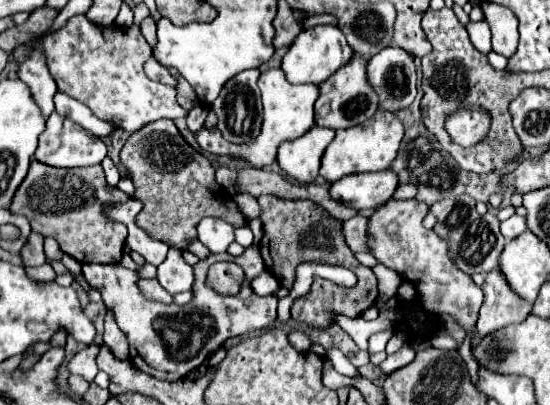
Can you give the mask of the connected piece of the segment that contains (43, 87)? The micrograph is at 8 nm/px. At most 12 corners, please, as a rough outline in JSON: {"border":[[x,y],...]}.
{"border":[[33,48],[19,78],[47,120],[55,110],[55,80],[43,54]]}

